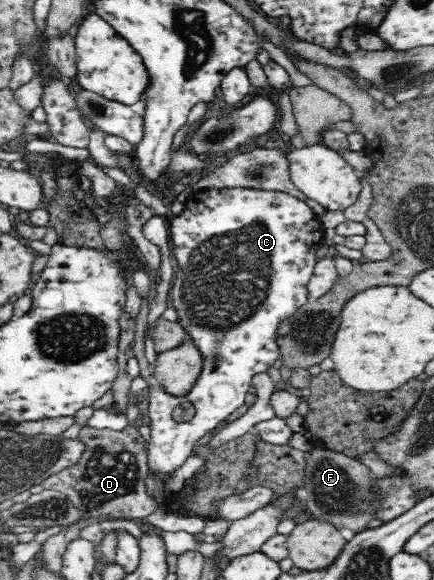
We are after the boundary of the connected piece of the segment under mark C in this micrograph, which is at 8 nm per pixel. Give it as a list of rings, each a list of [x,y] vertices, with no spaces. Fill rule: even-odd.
[[[243,187],[220,189],[193,188],[184,202],[183,212],[181,212],[181,215],[177,215],[170,225],[169,238],[170,249],[173,252],[173,256],[177,259],[179,271],[175,272],[174,275],[175,279],[173,281],[173,287],[170,289],[168,306],[177,309],[179,324],[181,324],[185,332],[195,341],[195,345],[199,347],[199,351],[203,354],[204,368],[197,382],[193,385],[193,388],[190,388],[190,391],[185,393],[185,396],[175,396],[167,392],[165,387],[158,382],[148,386],[145,418],[150,434],[148,447],[146,448],[146,465],[148,466],[148,474],[160,480],[162,486],[169,484],[173,473],[177,472],[185,464],[185,460],[190,457],[194,450],[195,442],[205,436],[205,434],[211,432],[222,420],[225,420],[227,416],[235,412],[245,402],[245,394],[249,392],[249,386],[252,385],[251,377],[257,374],[257,372],[266,372],[280,358],[280,348],[277,344],[277,328],[279,328],[279,324],[283,320],[288,319],[289,316],[293,316],[297,312],[297,309],[309,300],[309,287],[307,287],[307,284],[309,284],[309,280],[313,276],[316,265],[315,251],[323,245],[325,240],[325,229],[318,216],[315,215],[315,212],[311,210],[304,200],[299,200],[296,196],[291,196],[287,192]],[[183,402],[191,402],[191,406],[195,408],[195,415],[191,420],[177,423],[173,421],[173,412]]]

